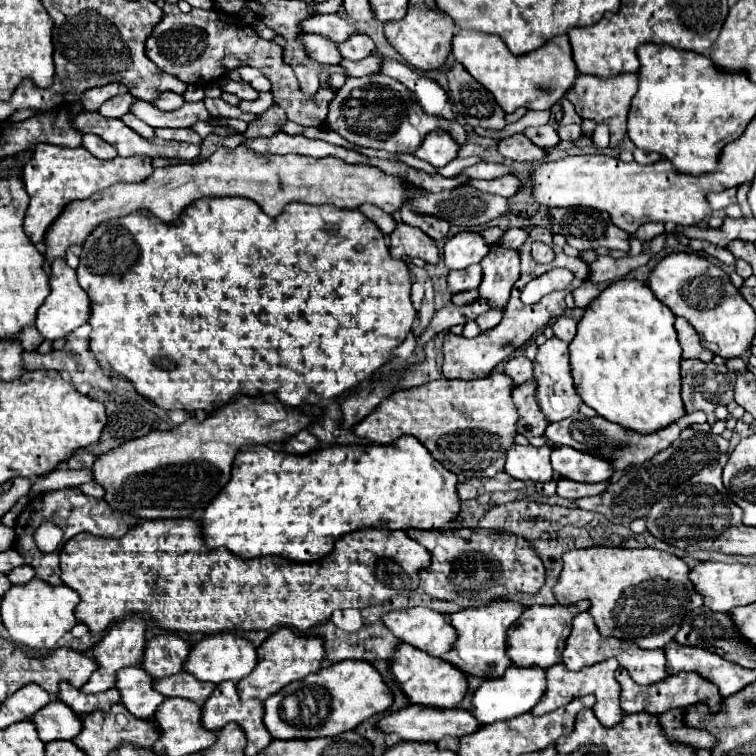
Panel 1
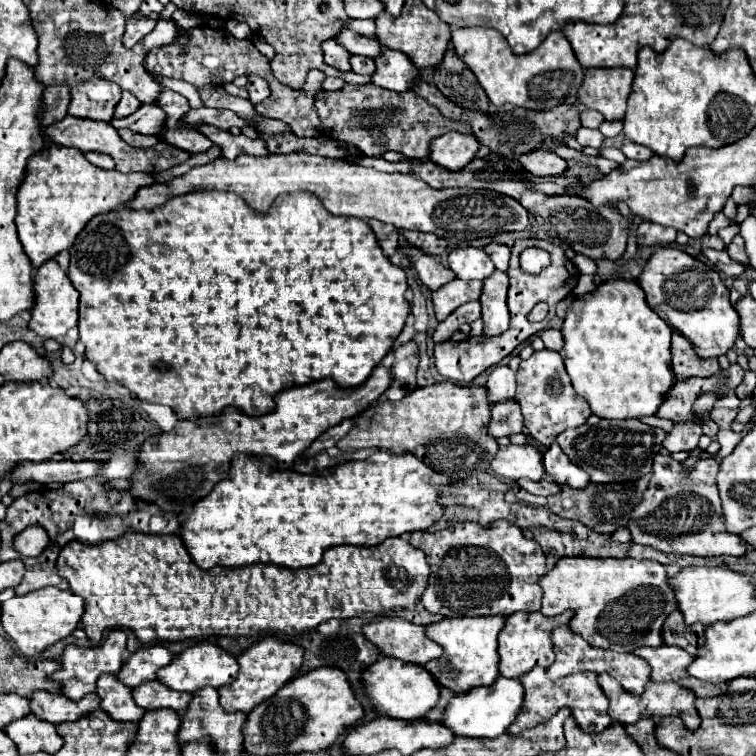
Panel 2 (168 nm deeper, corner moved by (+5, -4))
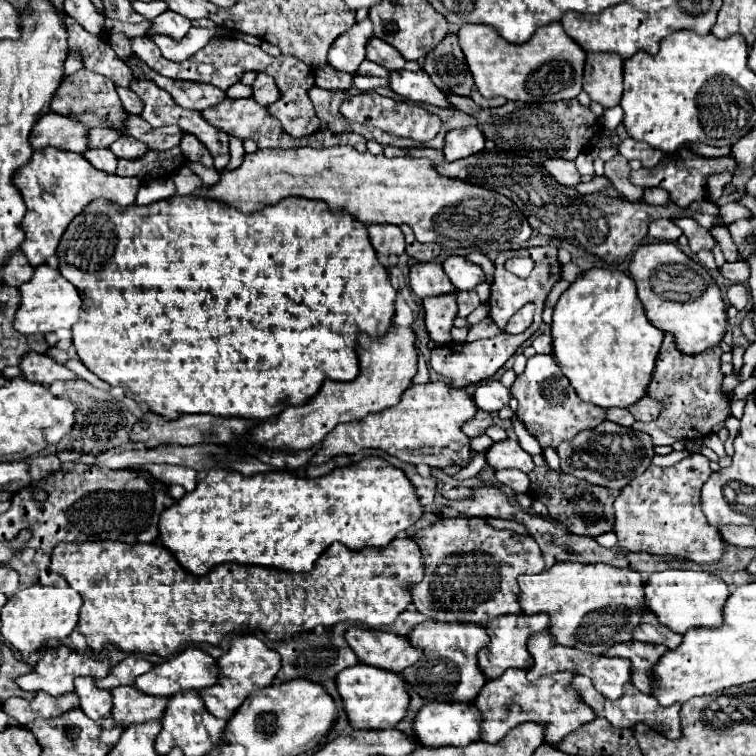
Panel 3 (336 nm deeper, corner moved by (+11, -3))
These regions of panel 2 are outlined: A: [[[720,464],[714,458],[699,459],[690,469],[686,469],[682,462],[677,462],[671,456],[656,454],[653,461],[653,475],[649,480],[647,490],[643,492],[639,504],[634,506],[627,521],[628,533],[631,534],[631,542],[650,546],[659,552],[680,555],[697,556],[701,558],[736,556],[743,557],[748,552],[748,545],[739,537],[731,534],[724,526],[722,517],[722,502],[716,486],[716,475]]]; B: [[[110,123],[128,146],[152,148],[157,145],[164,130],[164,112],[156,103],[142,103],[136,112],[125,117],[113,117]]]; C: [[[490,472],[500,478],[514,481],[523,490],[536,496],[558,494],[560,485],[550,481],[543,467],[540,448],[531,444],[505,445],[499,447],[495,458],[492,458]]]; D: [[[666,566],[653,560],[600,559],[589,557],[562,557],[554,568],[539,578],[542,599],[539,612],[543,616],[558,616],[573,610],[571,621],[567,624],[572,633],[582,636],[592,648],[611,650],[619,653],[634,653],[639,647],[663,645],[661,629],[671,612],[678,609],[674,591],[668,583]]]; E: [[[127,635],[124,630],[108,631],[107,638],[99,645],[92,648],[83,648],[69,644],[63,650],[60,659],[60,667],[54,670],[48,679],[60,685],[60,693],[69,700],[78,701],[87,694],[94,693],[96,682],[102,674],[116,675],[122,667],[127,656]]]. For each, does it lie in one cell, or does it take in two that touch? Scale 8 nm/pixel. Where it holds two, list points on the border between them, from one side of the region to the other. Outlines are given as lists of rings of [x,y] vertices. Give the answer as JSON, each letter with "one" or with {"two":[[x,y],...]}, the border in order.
{"A":"one","B":{"two":[[117,130],[127,128],[131,132],[158,136]]},"C":{"two":[[545,476],[537,481],[528,477],[518,477],[514,481]]},"D":"one","E":"one"}

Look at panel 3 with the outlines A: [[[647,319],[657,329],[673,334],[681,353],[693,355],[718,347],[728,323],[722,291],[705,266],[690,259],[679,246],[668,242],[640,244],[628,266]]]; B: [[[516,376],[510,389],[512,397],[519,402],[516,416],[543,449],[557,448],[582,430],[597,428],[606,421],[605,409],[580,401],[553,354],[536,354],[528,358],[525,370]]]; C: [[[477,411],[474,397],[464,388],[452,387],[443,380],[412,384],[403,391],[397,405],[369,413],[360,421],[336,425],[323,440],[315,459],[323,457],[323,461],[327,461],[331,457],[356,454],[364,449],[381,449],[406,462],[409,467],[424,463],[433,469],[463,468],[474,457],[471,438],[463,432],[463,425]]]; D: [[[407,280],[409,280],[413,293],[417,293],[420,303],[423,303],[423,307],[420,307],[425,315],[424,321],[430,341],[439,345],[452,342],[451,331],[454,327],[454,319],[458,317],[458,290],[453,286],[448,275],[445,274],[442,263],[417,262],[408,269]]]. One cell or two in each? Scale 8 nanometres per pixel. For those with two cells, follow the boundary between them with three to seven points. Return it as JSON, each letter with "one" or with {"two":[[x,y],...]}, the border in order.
{"A":"one","B":"one","C":"one","D":{"two":[[455,290],[437,295],[419,299]]}}

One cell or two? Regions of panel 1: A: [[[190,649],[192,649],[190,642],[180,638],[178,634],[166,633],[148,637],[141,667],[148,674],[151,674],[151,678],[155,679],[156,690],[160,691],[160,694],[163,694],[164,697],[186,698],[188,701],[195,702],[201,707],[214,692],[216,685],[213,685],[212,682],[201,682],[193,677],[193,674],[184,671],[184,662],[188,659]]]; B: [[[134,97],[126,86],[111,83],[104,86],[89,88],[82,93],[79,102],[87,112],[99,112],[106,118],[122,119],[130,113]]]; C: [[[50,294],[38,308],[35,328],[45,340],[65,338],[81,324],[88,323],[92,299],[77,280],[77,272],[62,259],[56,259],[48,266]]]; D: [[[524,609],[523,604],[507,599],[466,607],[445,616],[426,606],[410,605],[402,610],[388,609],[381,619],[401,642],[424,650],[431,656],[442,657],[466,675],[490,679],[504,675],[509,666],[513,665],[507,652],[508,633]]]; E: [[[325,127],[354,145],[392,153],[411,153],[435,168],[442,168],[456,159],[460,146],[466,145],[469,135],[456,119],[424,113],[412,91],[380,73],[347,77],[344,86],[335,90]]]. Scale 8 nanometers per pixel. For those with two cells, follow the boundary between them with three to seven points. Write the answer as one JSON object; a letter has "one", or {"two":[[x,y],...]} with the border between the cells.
{"A":{"two":[[183,671],[169,676],[155,679]]},"B":{"two":[[128,93],[110,97],[97,111]]},"C":"one","D":{"two":[[447,616],[447,619],[457,633],[457,637],[453,646],[440,656]]},"E":{"two":[[459,146],[442,129],[433,129],[411,153]]}}

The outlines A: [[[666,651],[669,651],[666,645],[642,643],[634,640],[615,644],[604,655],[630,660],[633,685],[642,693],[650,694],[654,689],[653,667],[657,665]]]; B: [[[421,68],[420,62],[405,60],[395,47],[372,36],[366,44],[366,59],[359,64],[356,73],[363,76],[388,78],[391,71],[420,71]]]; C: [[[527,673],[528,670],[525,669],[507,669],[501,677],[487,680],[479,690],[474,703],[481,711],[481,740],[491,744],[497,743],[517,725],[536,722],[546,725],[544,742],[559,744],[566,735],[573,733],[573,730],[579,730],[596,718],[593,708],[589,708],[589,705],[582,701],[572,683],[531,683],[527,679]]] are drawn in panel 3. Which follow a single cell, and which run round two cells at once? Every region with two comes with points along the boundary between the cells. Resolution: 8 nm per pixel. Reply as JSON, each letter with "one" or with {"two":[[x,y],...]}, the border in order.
{"A":"one","B":{"two":[[366,57],[368,60],[381,64],[389,72]]},"C":"one"}

